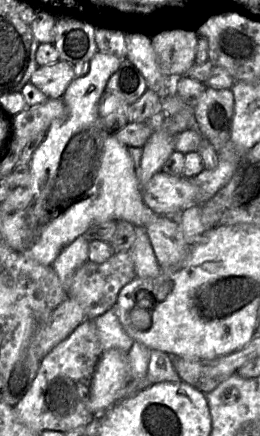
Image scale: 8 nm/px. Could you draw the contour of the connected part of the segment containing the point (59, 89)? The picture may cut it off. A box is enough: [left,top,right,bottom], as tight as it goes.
[30,61,76,99]

